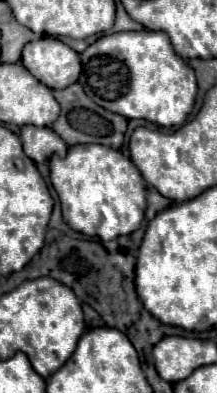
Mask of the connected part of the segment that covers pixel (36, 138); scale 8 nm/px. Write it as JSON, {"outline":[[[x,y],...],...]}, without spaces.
{"outline":[[[21,127],[21,141],[25,153],[35,163],[45,163],[51,155],[67,155],[67,143],[63,143],[63,139],[59,139],[59,135],[55,135],[55,131],[49,127]]]}

